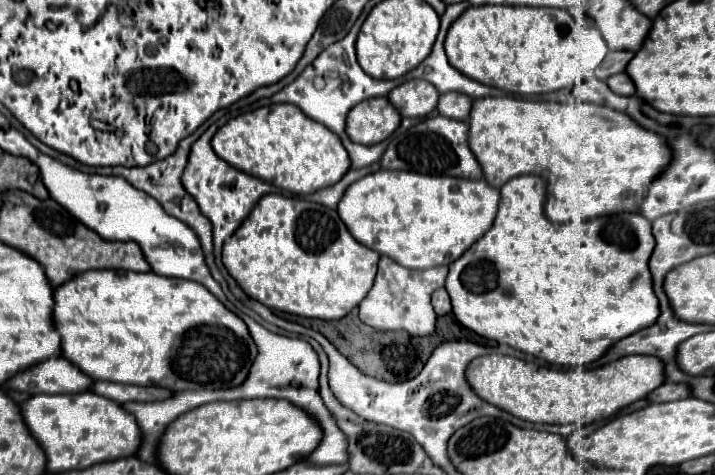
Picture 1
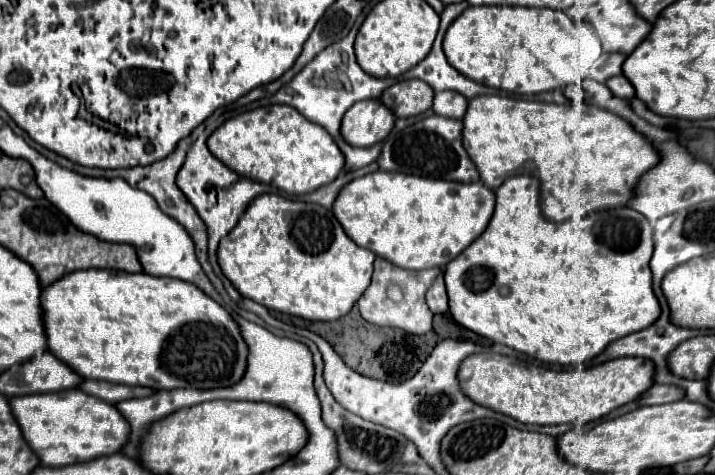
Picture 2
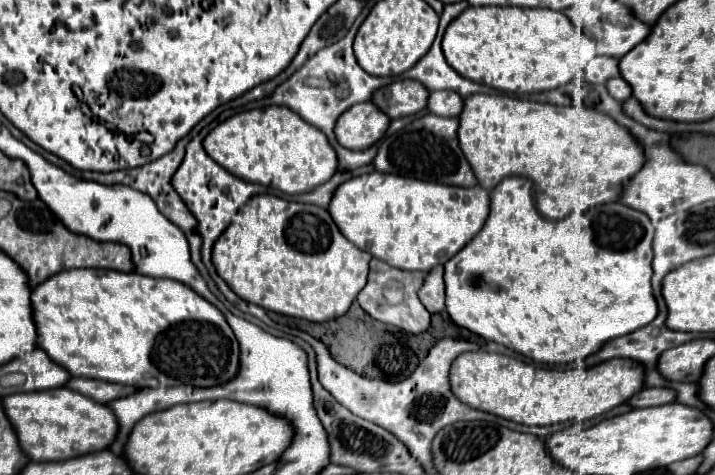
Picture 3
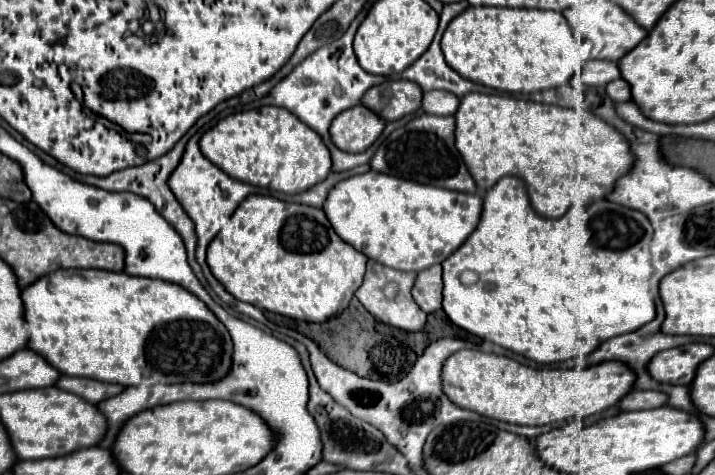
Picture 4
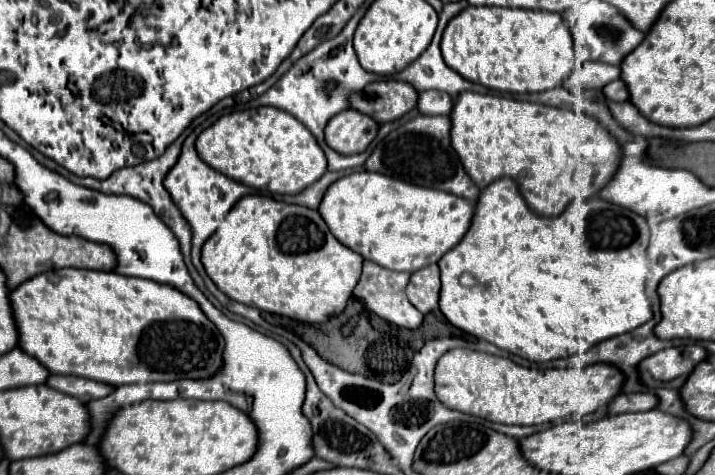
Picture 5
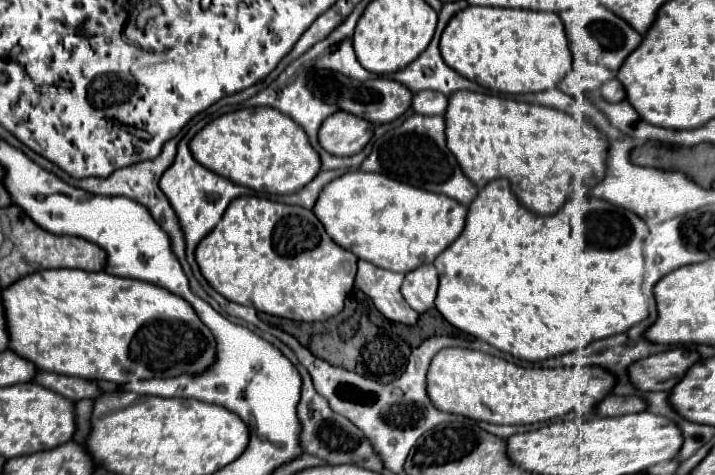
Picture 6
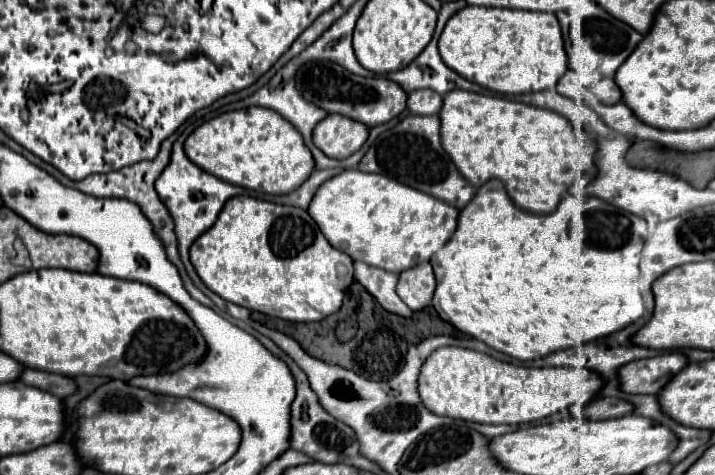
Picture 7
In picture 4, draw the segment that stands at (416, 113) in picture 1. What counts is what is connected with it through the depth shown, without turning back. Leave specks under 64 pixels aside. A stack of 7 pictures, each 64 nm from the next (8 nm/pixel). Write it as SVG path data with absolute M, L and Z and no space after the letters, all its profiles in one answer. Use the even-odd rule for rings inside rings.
M386 80L372 86L360 100L362 106L376 112L382 120L392 122L412 114L422 104L422 90L410 80Z

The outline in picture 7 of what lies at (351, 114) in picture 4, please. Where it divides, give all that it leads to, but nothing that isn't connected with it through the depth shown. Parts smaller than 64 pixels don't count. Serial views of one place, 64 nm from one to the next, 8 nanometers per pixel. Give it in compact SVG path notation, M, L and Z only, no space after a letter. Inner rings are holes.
M328 114L312 132L312 142L326 156L348 158L352 156L368 138L368 128L356 120L344 116Z

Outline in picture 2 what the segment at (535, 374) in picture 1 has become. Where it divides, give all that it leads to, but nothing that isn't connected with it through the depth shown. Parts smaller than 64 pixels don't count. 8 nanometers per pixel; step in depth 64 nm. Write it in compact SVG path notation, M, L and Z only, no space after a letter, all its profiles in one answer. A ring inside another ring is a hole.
M482 352L466 356L460 364L460 390L464 396L468 396L474 404L480 404L484 408L490 408L494 412L500 412L504 416L510 416L522 424L588 424L592 420L598 420L612 412L614 408L636 400L642 392L646 392L654 384L654 364L650 360L642 358L616 358L608 360L604 364L592 366L592 368L574 368L574 370L544 370L534 364L526 364L524 360Z

